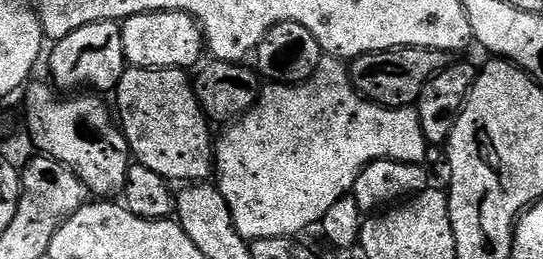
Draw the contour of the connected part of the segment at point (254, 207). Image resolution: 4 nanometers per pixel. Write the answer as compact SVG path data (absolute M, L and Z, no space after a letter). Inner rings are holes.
M329 57L323 58L314 76L306 83L287 85L267 82L263 86L262 92L259 93L258 100L252 105L252 109L247 111L241 119L229 124L223 131L226 132L222 136L220 134L217 136L214 148L216 185L220 189L224 201L228 201L228 209L232 213L236 229L248 241L267 239L268 237L289 239L301 236L301 231L306 231L309 227L317 228L321 224L324 213L328 213L328 209L332 209L332 205L336 205L336 201L347 198L353 192L356 177L360 177L360 173L372 161L395 159L405 163L422 163L425 160L426 150L428 150L424 129L420 125L420 117L414 107L382 107L379 103L372 103L369 99L363 99L350 81L347 64L341 59Z

